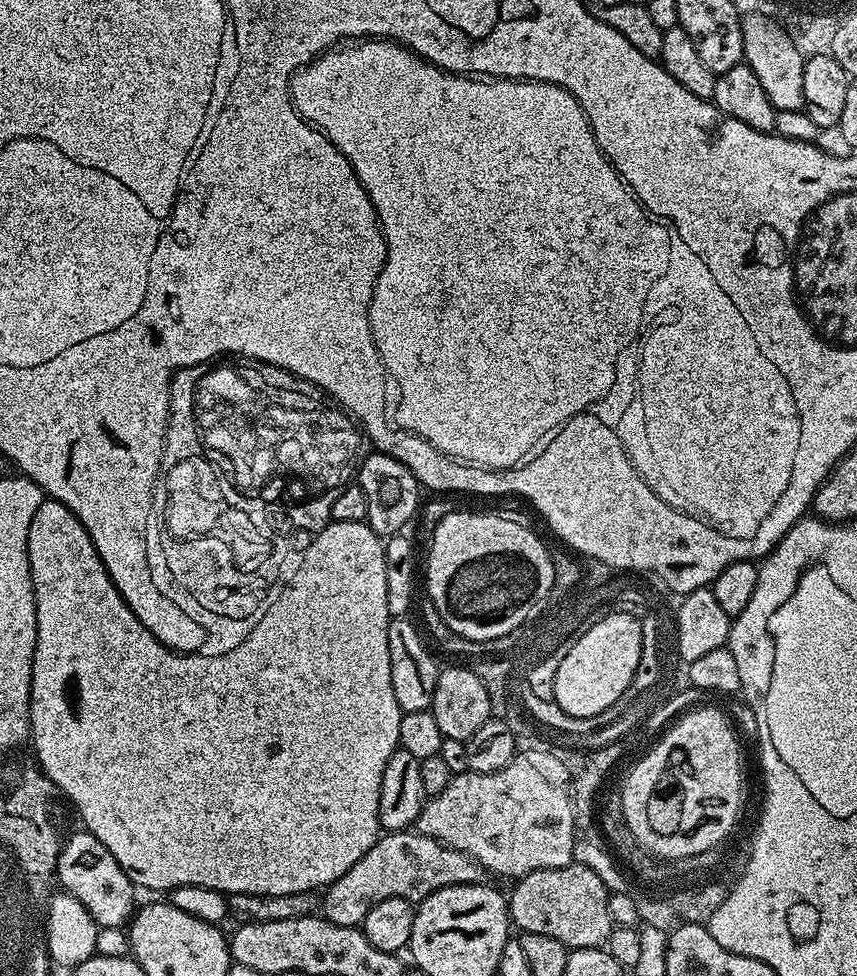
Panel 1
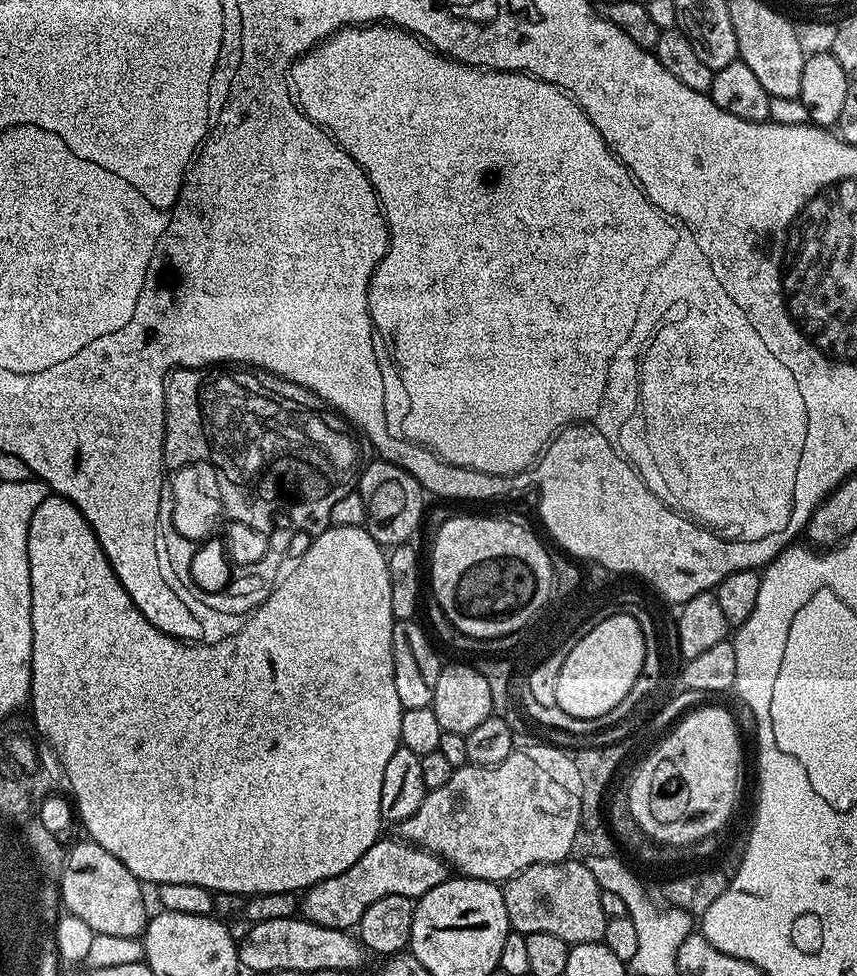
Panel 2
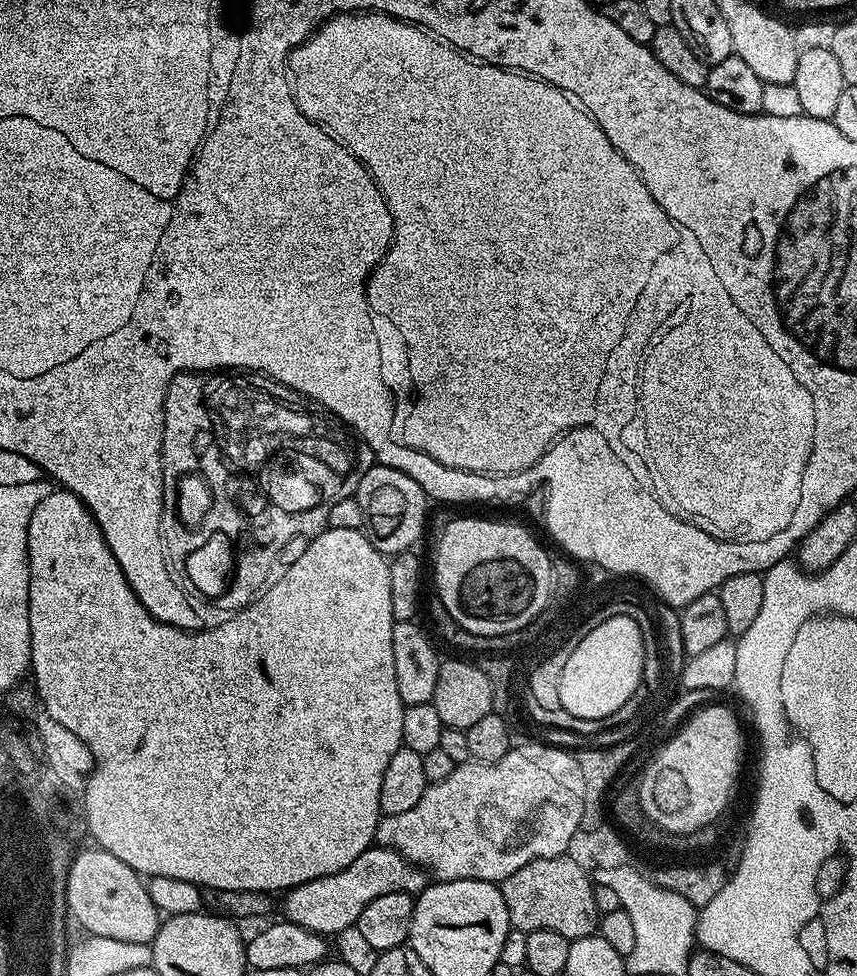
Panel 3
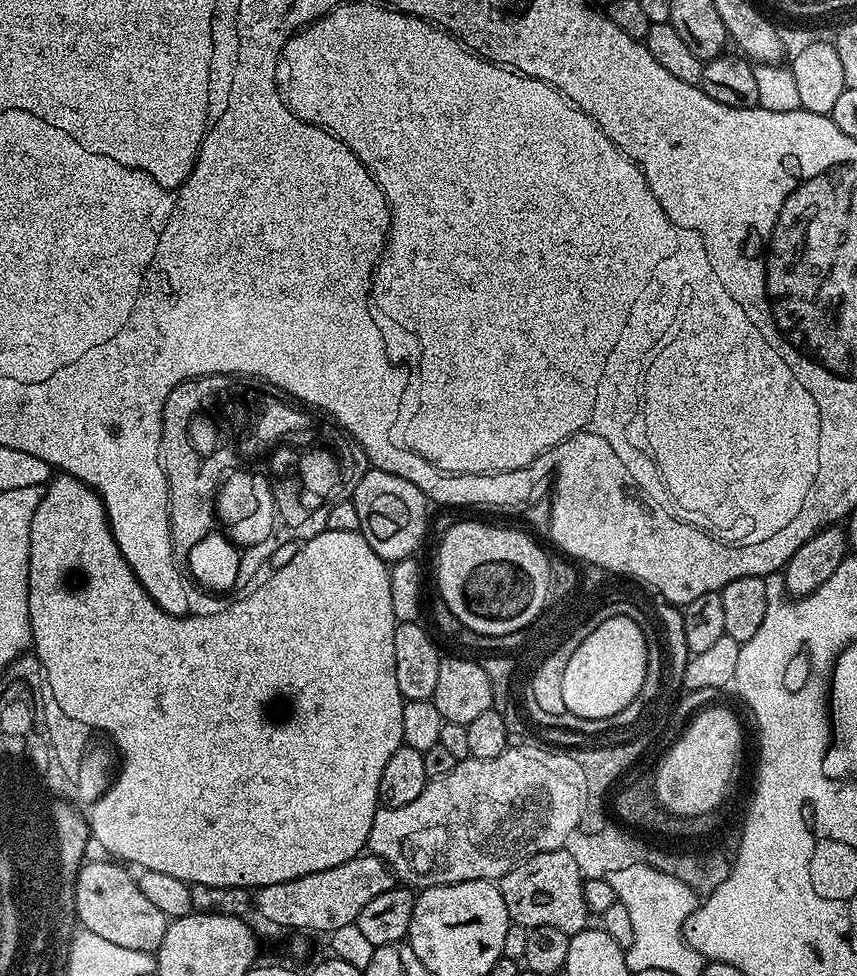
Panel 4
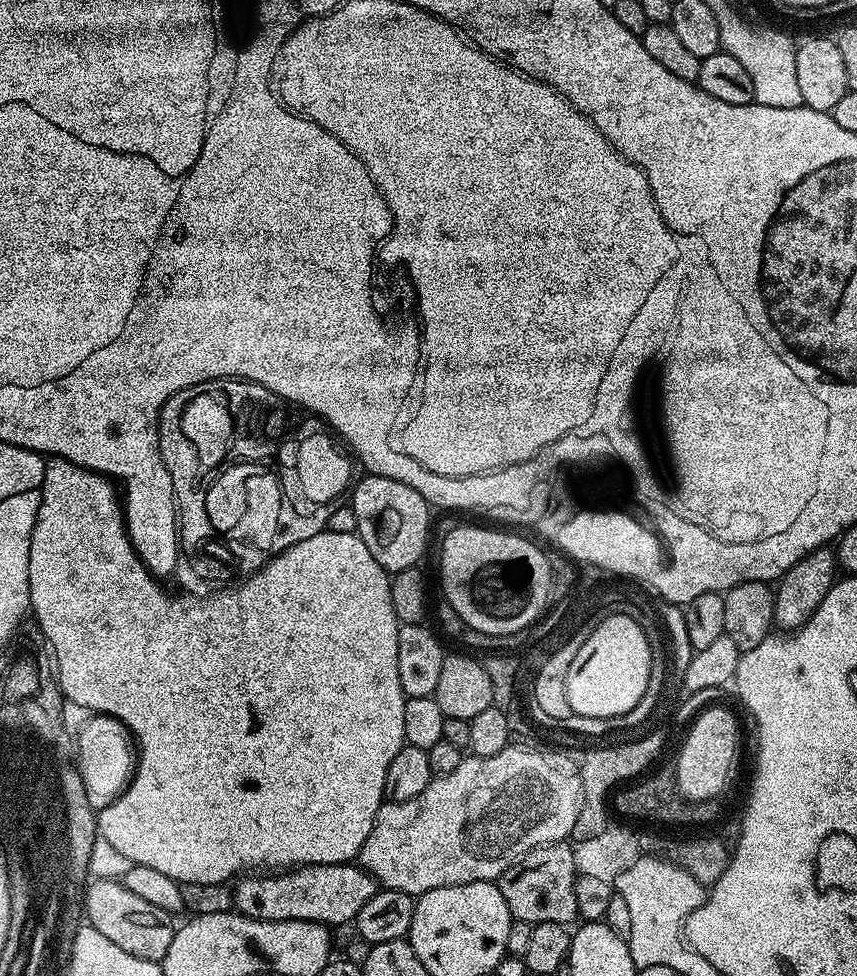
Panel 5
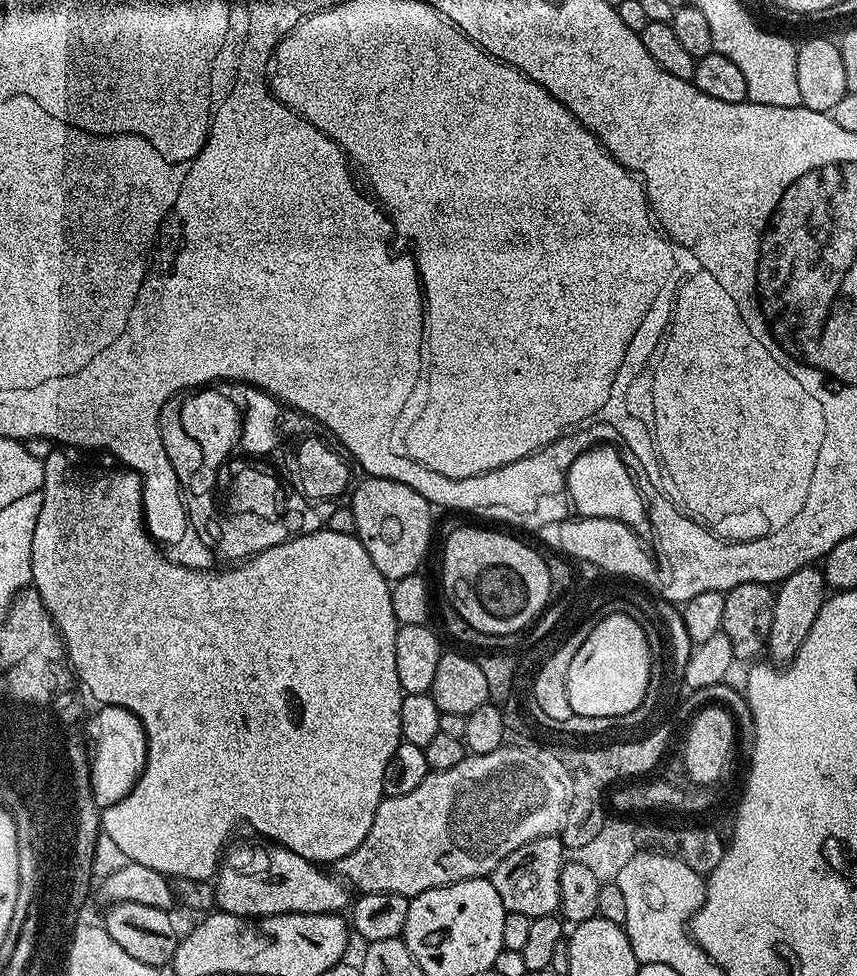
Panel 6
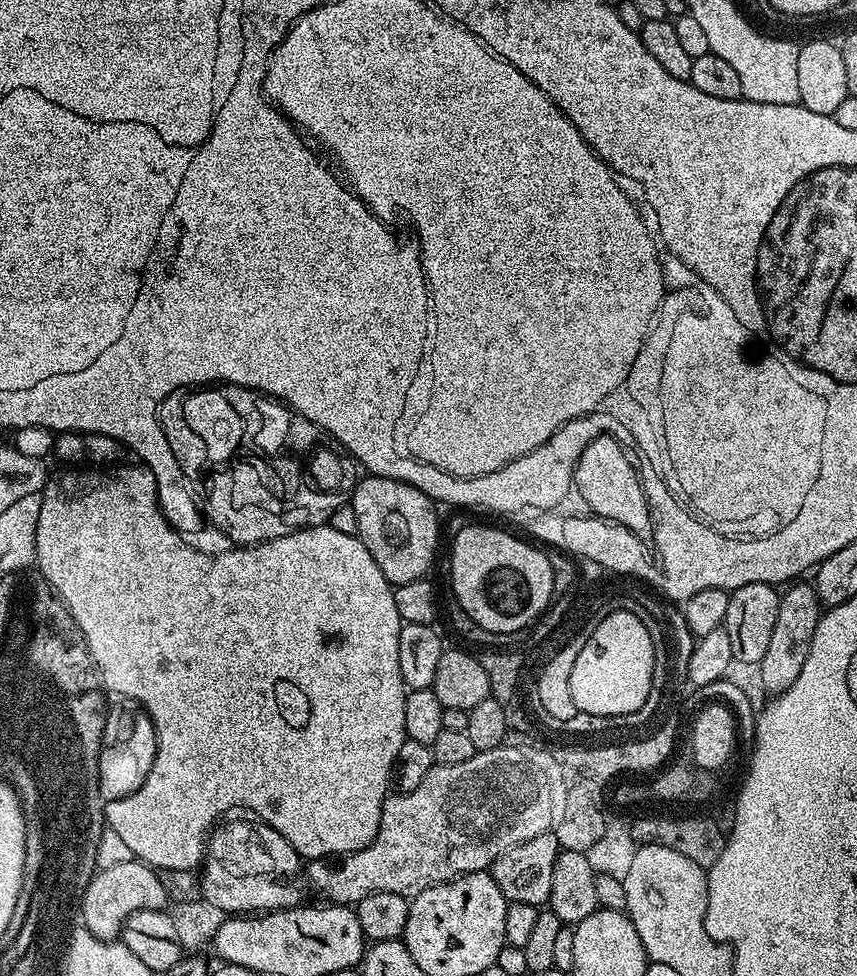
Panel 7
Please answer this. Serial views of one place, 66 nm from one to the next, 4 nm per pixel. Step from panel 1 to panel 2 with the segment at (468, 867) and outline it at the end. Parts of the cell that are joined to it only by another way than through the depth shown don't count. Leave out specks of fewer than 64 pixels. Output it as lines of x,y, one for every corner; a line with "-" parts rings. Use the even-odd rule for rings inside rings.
403,838
377,840
350,870
342,870
342,874
334,874
334,878
326,878
313,888
307,889
302,896
303,919
327,928
352,930
359,925
362,914
378,898
386,898
390,894
402,894
415,901
425,896
434,886
449,879
449,865
440,856
427,852
417,844
409,844

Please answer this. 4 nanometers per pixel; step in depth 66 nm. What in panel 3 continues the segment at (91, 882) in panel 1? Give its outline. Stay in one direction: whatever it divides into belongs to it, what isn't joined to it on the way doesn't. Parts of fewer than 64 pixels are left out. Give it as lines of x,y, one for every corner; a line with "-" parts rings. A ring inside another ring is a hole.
96,846
90,850
81,849
71,859
67,874
67,890
65,905
69,908
75,920
84,928
87,935
115,938
120,942
136,942
151,945
152,939
158,934
162,923
162,914
150,902
147,883
140,873
136,872
124,862
119,861
108,851

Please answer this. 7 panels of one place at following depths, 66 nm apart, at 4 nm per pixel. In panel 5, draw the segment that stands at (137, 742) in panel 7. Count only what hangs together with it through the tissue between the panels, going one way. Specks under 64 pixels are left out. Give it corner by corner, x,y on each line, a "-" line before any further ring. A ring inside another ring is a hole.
92,714
84,720
80,733
74,736
74,763
85,783
87,801
95,810
110,806
119,798
131,781
135,753
131,733
124,723
113,716

